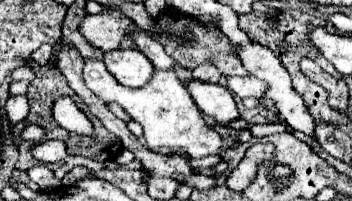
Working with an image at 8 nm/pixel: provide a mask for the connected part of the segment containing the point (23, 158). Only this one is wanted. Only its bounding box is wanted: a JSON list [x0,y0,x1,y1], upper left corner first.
[16,140,38,170]

